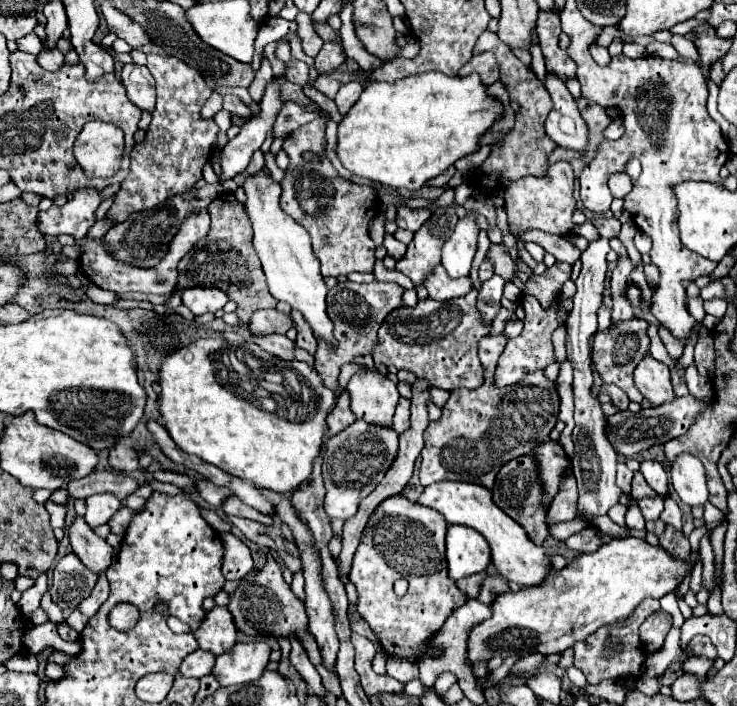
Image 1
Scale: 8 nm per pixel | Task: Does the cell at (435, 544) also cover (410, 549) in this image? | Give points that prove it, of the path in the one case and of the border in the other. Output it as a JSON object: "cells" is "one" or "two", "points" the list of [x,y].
{"cells":"one","points":[[422,540]]}

